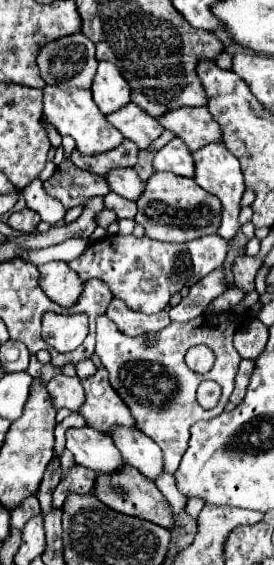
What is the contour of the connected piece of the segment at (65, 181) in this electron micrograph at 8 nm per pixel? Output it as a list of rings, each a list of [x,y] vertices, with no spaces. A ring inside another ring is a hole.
[[[63,160],[57,172],[43,182],[47,194],[57,198],[67,210],[73,206],[83,206],[85,200],[93,196],[105,196],[111,188],[103,176],[89,176],[81,172],[71,160]]]

